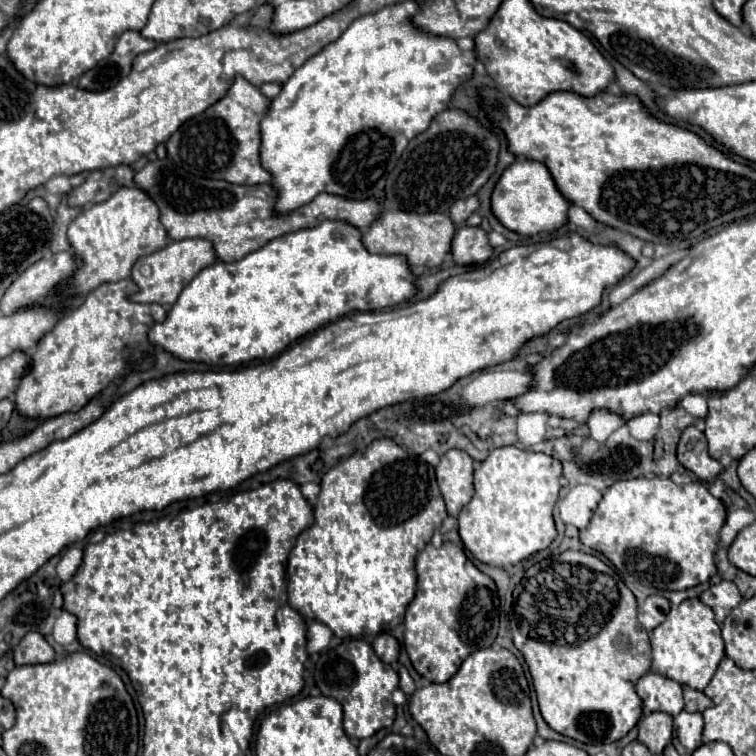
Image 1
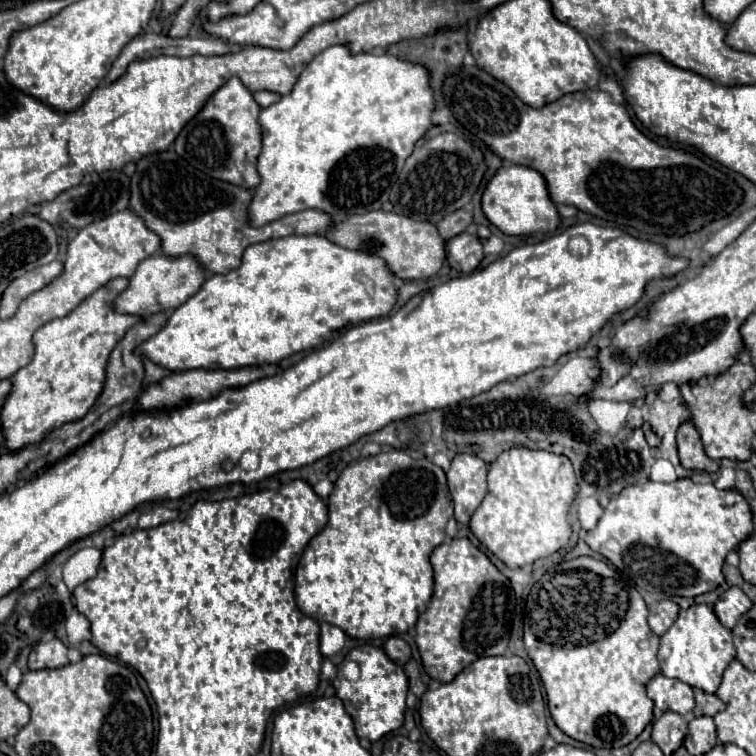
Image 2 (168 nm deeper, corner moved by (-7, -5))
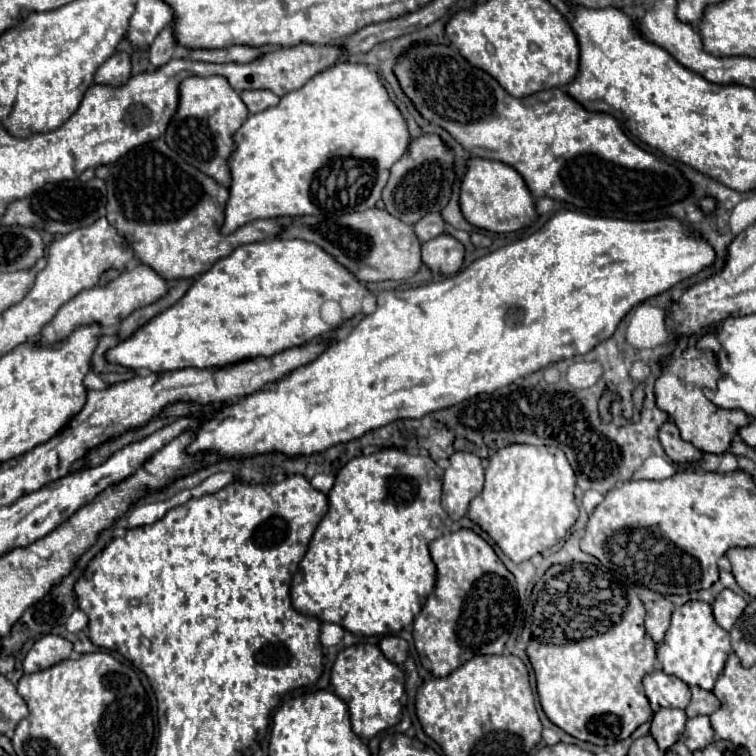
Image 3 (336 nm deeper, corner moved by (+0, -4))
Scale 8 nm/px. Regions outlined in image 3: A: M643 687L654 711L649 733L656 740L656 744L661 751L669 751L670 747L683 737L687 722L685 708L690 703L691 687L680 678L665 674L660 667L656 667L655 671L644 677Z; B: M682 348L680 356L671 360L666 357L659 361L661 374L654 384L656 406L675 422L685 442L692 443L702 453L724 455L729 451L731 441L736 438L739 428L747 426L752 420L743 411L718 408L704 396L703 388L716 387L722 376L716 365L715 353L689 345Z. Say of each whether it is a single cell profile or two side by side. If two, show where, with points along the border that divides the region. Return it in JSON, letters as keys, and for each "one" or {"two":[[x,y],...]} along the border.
{"A":{"two":[[684,709],[664,706],[654,713]]},"B":"one"}

